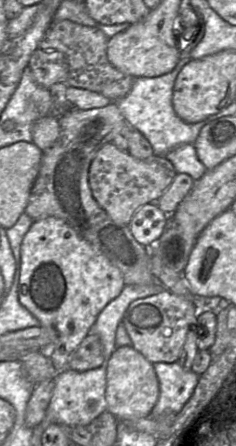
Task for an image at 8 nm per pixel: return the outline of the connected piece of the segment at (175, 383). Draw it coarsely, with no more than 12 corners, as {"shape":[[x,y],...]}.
{"shape":[[178,362],[153,363],[159,398],[151,413],[179,413],[200,376]]}

